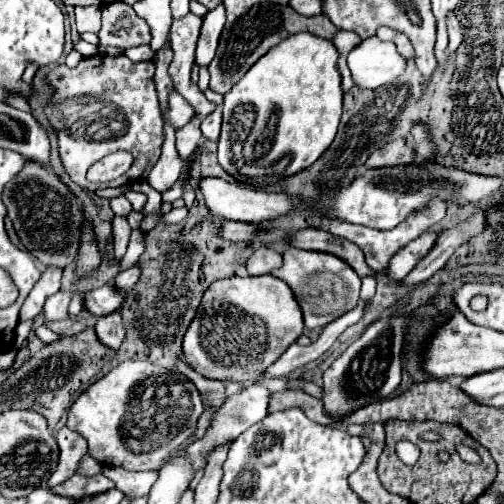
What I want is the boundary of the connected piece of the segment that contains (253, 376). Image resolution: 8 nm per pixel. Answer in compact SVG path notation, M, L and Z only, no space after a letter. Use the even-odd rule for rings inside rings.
M275 276L221 278L205 292L185 338L185 362L211 380L255 382L301 334L303 316L289 286Z

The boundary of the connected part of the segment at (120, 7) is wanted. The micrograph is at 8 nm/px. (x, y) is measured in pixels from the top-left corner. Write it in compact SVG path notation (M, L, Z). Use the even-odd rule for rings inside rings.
M113 2L103 8L103 26L99 38L105 46L119 46L123 50L149 44L149 24L139 18L125 2Z

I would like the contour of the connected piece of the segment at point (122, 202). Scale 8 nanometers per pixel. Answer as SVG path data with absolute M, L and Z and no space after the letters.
M124 195L112 198L110 200L110 207L115 215L126 217L133 209L130 202Z

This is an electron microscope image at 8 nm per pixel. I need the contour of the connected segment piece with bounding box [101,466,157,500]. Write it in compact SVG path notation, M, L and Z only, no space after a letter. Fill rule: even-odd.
M103 466L101 474L119 484L119 490L123 490L131 500L147 496L157 480L157 472L127 472L115 466Z

